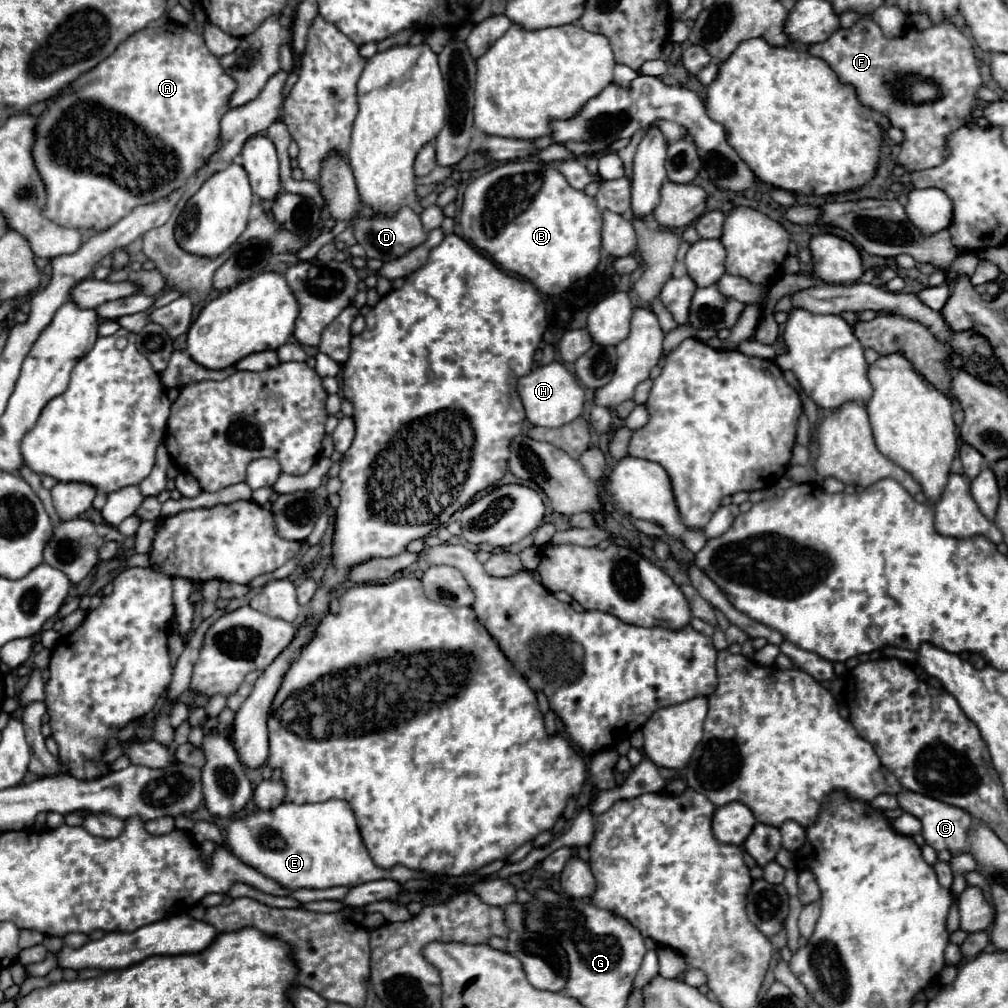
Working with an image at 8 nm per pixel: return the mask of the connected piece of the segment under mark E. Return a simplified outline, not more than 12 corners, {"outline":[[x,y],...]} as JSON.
{"outline":[[351,807],[233,819],[235,857],[289,889],[441,879],[379,869]]}

